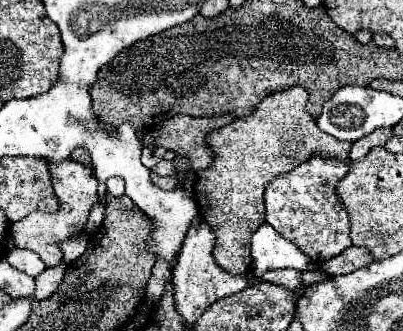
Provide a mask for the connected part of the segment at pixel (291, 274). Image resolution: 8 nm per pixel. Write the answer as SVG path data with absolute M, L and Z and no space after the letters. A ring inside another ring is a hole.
M282 268L282 270L268 270L262 274L262 280L272 282L272 284L280 284L286 288L294 288L298 292L300 288L300 272L294 268Z

